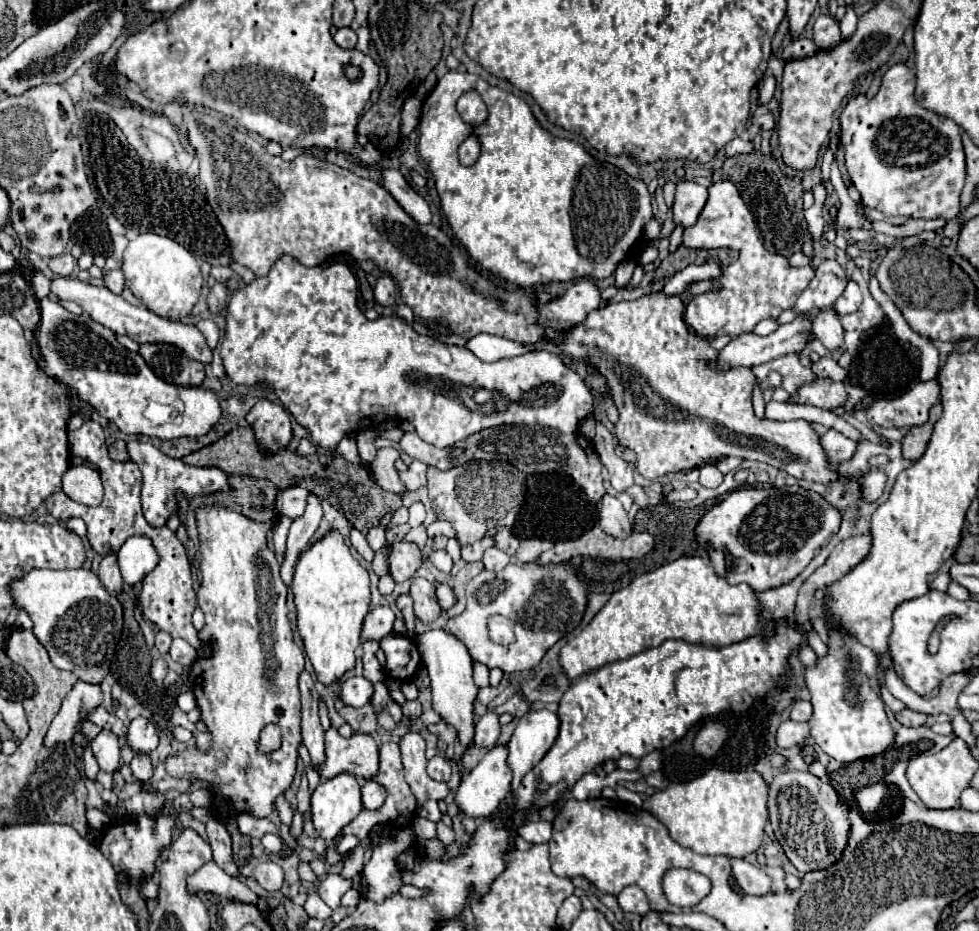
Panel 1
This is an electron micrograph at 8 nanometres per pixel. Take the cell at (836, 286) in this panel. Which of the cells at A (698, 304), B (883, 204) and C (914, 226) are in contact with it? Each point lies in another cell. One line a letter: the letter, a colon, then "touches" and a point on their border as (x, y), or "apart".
A: touches (805, 288)
B: apart
C: apart

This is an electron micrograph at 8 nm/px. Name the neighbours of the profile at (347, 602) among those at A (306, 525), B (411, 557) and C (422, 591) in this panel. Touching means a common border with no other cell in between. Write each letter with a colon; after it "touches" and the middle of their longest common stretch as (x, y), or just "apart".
A: touches (294, 571)
B: apart
C: apart

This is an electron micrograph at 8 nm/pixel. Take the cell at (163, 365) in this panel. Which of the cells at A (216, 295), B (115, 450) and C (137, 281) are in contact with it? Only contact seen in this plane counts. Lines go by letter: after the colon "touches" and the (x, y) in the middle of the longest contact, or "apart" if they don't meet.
A: apart
B: apart
C: apart

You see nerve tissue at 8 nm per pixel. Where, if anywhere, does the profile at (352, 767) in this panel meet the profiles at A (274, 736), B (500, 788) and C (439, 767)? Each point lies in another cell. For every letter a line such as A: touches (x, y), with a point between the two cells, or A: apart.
A: apart
B: apart
C: apart

